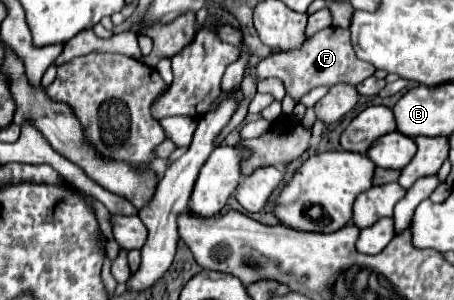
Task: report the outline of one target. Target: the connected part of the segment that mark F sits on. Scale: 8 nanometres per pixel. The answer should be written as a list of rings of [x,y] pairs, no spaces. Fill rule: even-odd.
[[[324,28],[320,32],[316,32],[314,36],[310,36],[306,40],[306,44],[302,48],[298,48],[298,52],[286,52],[286,54],[276,54],[276,56],[268,56],[266,60],[262,60],[256,68],[256,76],[258,80],[264,78],[280,78],[284,82],[286,94],[292,96],[292,100],[298,104],[300,98],[304,94],[308,94],[310,90],[318,88],[318,86],[336,86],[336,84],[350,84],[356,86],[362,80],[370,78],[374,74],[374,66],[368,62],[362,62],[354,56],[354,50],[350,48],[350,32],[344,28]]]

